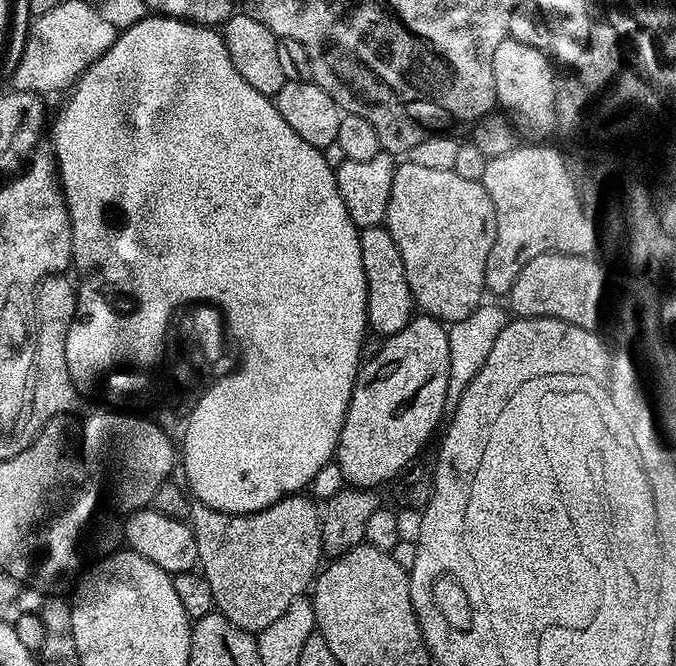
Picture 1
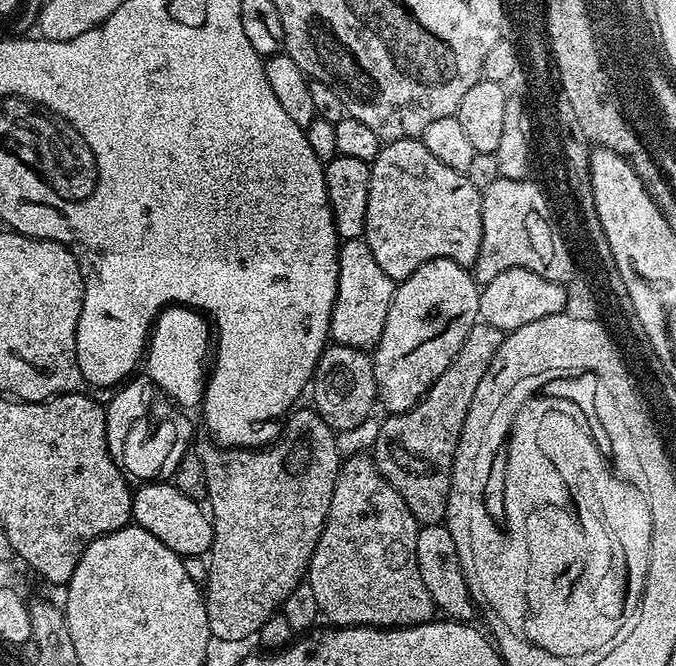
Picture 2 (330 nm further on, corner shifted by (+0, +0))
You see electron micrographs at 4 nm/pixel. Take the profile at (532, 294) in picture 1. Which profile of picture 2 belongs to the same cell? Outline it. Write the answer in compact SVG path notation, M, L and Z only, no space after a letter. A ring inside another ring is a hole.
M511 268L502 270L498 278L492 279L489 284L480 288L479 319L507 334L530 322L538 322L538 318L561 315L565 311L567 302L568 292L565 285L544 278L534 270Z

